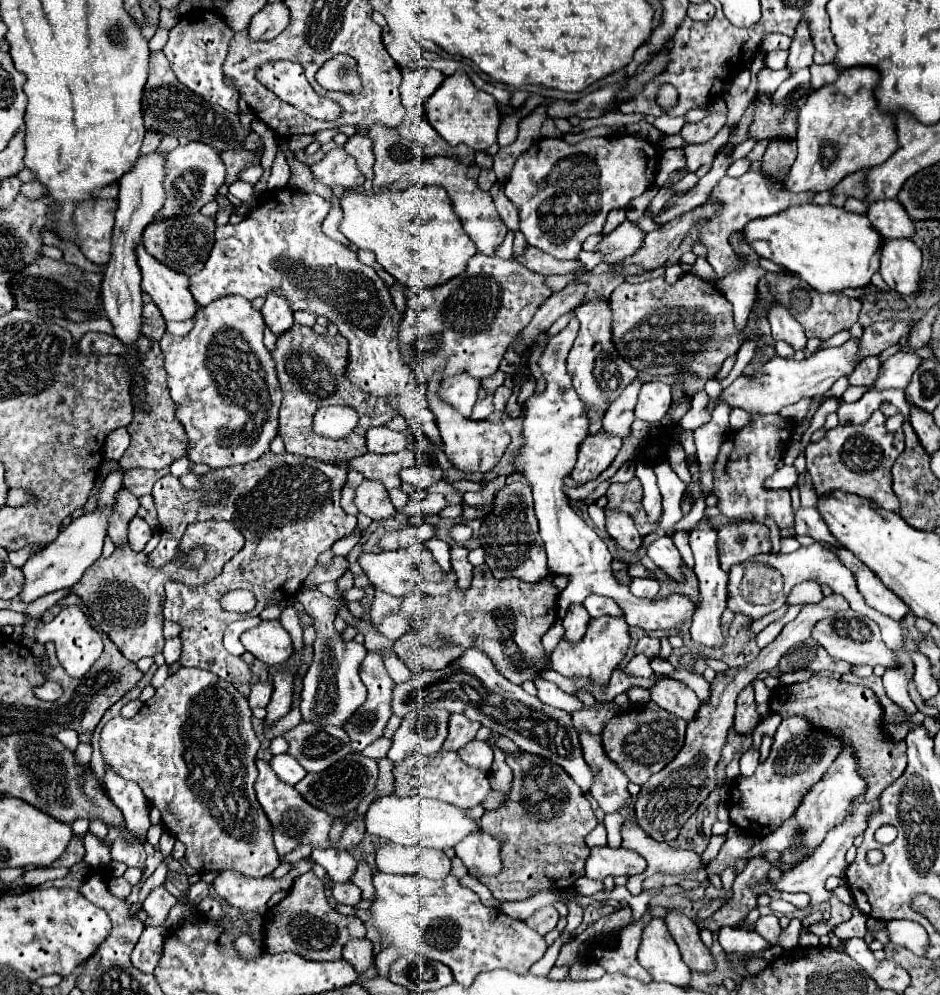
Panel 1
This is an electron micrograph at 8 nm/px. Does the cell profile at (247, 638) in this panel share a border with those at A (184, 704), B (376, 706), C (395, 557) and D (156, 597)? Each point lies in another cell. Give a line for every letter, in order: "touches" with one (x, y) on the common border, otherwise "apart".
A: apart
B: apart
C: apart
D: apart

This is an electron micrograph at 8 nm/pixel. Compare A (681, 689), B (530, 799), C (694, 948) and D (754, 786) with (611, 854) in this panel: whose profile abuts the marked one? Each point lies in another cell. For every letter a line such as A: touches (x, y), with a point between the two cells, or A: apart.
A: apart
B: touches (584, 862)
C: apart
D: apart

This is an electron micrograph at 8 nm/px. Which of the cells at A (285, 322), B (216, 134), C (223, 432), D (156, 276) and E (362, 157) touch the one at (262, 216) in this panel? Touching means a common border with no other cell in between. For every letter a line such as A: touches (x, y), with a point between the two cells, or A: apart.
A: touches (284, 294)
B: apart
C: touches (225, 296)
D: touches (191, 294)
E: apart

